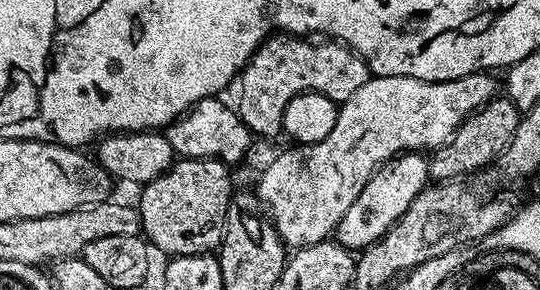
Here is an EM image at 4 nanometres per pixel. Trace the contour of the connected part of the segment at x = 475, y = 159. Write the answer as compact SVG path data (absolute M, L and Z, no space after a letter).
M496 95L494 100L490 100L483 108L467 118L467 121L455 131L451 141L430 153L427 162L428 177L435 182L471 178L474 172L489 167L494 160L496 163L509 146L509 141L513 139L520 119L521 113L516 104L508 100L506 95Z

